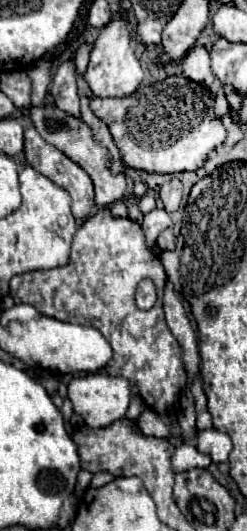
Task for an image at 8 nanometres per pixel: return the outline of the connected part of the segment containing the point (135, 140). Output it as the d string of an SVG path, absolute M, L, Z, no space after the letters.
M169 76L163 82L141 86L125 98L93 98L91 108L107 122L123 162L135 170L157 174L199 170L227 136L221 118L215 114L211 90L185 76Z

